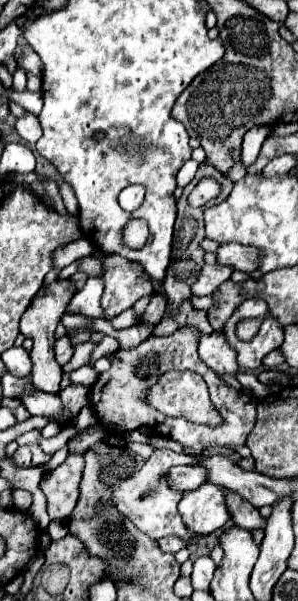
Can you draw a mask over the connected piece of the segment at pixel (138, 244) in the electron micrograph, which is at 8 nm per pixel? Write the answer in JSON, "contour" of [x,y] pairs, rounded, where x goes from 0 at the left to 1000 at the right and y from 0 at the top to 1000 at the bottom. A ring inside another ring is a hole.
{"contour":[[[473,363],[433,366],[406,386],[413,406],[440,414],[473,414],[493,401],[493,393],[500,393],[497,371]]]}

